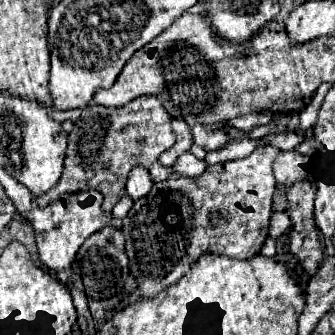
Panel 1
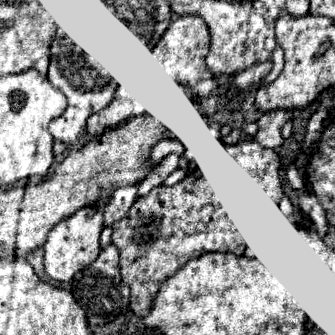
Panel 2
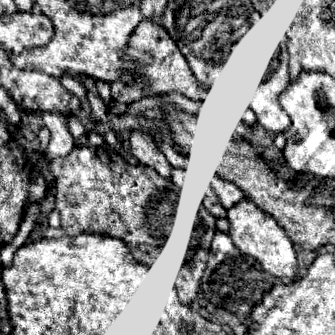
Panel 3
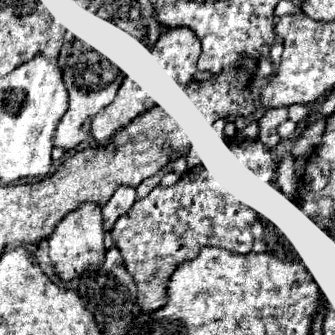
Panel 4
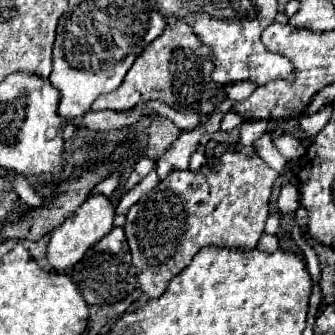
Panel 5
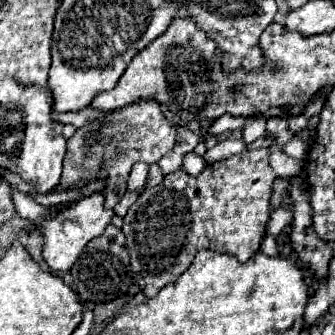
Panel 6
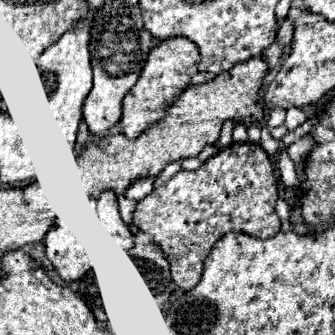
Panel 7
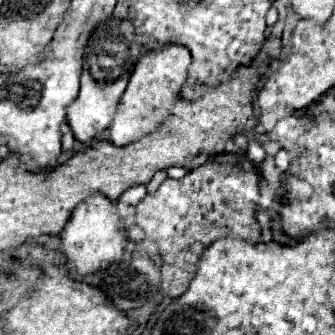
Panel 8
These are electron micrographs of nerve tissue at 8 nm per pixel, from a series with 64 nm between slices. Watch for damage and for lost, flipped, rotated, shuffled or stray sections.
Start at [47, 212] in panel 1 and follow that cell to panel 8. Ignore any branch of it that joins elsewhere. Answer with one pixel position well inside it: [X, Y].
[95, 239]

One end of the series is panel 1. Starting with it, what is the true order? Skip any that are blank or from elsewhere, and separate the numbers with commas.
1, 6, 5, 3, 2, 4, 7, 8

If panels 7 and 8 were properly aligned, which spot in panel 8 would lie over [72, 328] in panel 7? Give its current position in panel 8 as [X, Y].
[85, 321]

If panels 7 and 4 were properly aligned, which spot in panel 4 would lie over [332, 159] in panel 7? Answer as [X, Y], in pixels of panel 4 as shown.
[331, 155]

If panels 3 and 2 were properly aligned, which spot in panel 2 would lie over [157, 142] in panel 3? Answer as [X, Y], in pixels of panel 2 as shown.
[151, 161]

